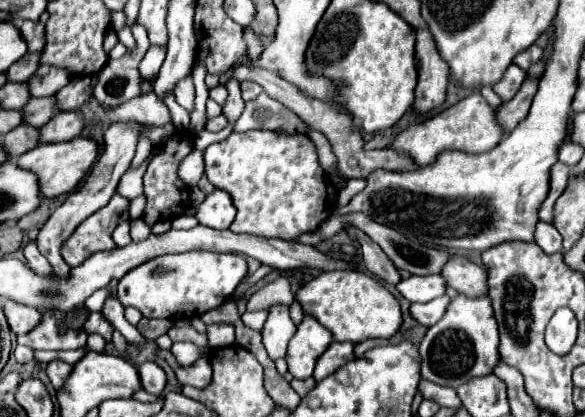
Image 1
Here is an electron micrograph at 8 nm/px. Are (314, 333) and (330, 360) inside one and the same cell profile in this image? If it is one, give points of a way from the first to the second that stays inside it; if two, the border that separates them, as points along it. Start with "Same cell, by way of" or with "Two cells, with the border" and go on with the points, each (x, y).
Two cells, with the border (313, 377), (313, 373), (318, 358), (320, 358), (320, 356), (328, 349), (328, 346), (330, 346), (330, 344), (333, 341)

